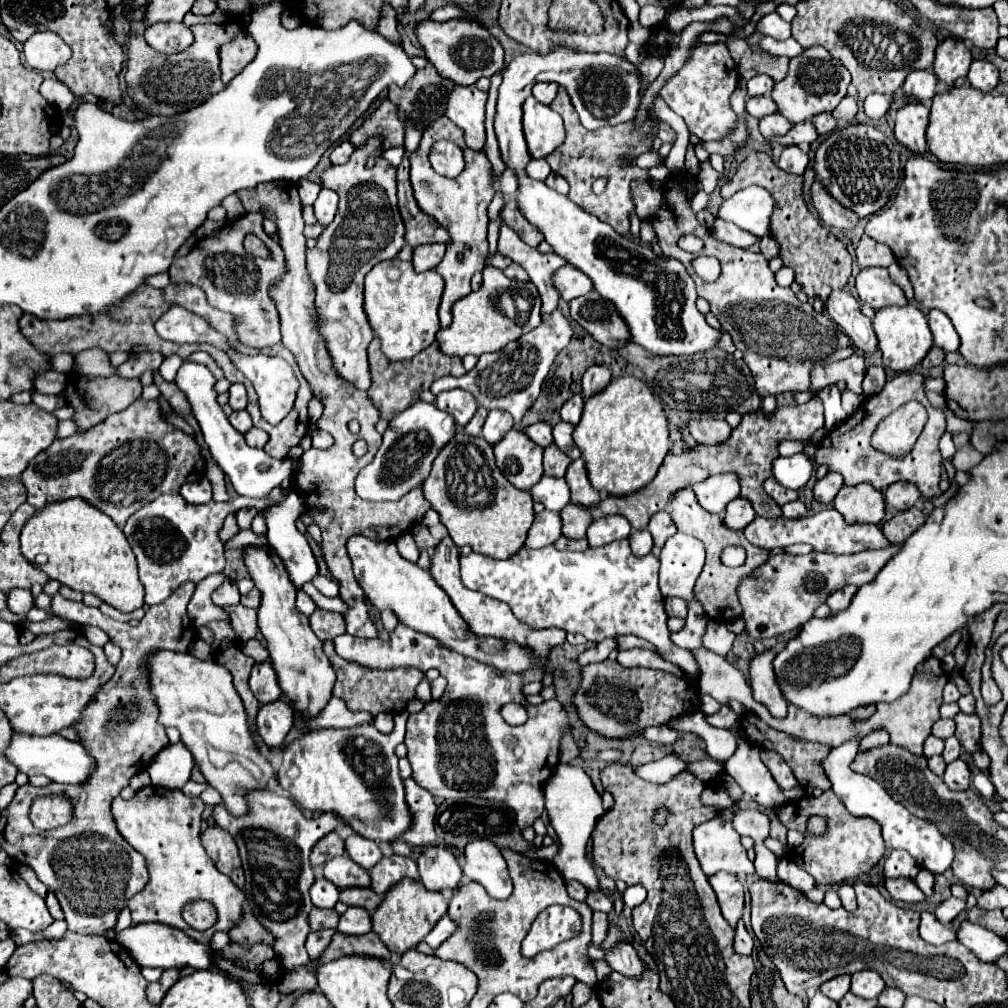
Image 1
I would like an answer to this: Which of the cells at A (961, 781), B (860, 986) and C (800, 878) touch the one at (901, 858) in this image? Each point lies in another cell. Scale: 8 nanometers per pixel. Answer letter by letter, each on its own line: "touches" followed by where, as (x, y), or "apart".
A: apart
B: apart
C: apart

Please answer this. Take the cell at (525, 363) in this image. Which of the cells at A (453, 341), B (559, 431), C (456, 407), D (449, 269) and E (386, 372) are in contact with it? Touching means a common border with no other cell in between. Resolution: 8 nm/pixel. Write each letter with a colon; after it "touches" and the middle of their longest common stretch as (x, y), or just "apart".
A: touches (511, 341)
B: apart
C: touches (464, 390)
D: apart
E: touches (448, 375)

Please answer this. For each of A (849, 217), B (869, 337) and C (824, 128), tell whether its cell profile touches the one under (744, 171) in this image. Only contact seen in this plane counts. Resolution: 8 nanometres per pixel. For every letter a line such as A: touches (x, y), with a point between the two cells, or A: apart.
A: touches (825, 225)
B: touches (833, 292)
C: apart

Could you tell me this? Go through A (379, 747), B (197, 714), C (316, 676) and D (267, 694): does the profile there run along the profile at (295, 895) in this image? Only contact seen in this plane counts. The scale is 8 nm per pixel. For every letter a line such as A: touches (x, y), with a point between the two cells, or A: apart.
A: touches (295, 802)
B: touches (246, 802)
C: apart
D: apart

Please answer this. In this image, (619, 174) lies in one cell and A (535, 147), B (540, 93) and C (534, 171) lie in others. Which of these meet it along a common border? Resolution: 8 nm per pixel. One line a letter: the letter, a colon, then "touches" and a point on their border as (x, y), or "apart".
A: touches (563, 127)
B: touches (555, 96)
C: touches (548, 164)

